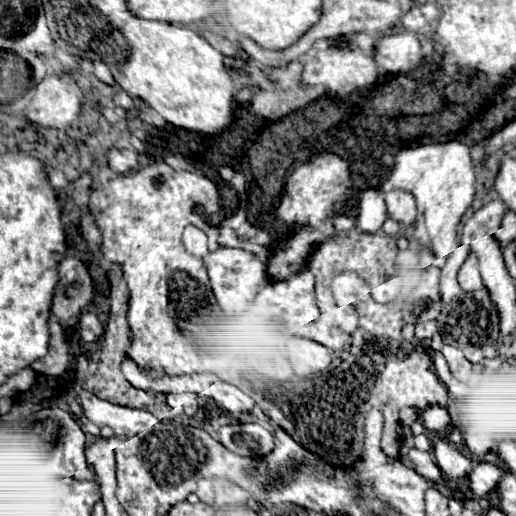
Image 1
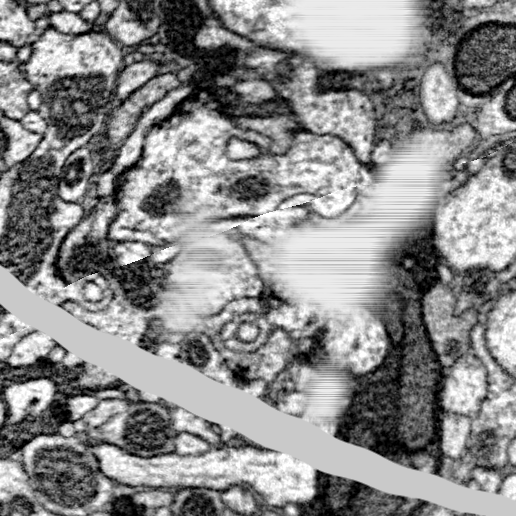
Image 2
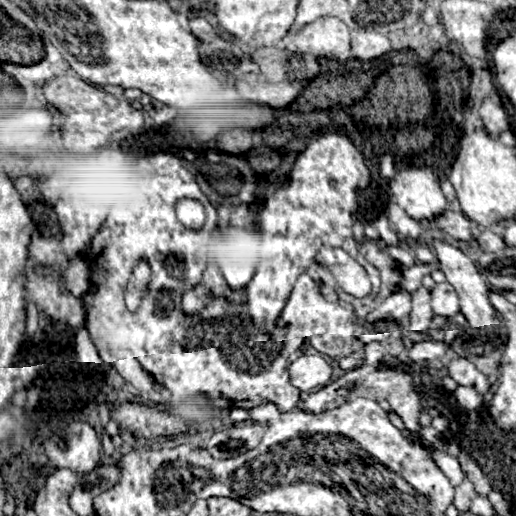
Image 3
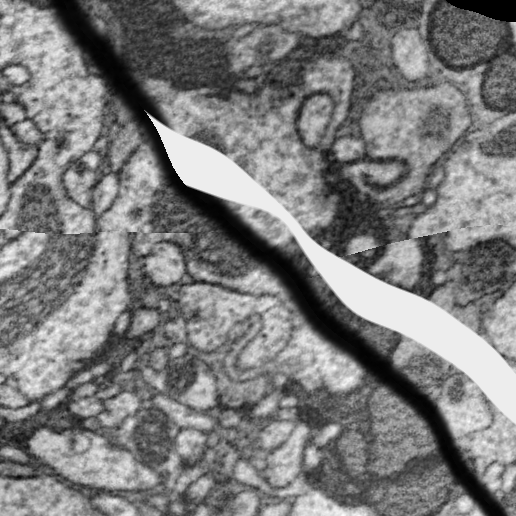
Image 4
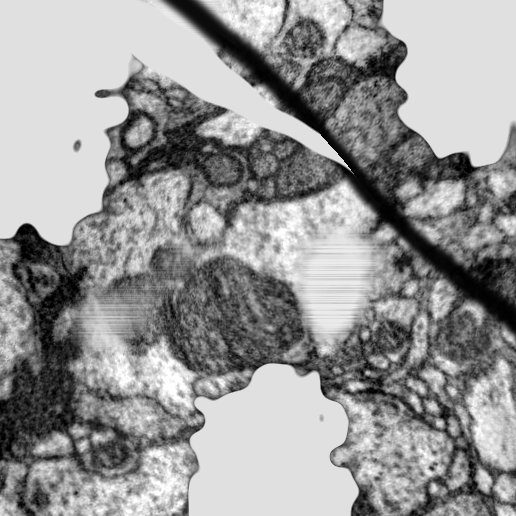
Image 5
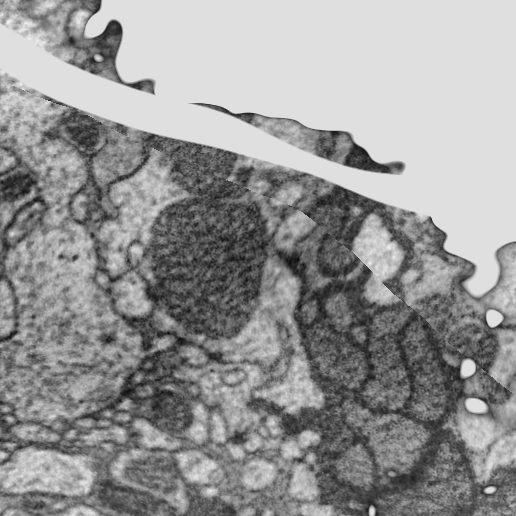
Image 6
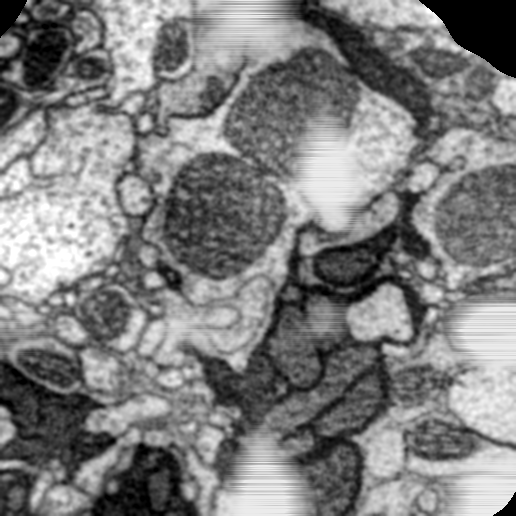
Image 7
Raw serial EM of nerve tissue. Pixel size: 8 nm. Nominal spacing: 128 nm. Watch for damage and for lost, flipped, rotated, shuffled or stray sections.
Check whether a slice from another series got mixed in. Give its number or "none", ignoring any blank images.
none

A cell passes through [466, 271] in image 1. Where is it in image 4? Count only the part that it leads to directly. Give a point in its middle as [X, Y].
[190, 445]

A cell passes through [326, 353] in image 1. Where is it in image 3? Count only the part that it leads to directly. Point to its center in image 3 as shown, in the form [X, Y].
[311, 373]

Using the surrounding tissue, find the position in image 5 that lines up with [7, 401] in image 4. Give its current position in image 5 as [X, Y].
[462, 481]

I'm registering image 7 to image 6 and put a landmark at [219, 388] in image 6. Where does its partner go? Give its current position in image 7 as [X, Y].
[170, 318]

